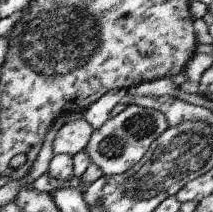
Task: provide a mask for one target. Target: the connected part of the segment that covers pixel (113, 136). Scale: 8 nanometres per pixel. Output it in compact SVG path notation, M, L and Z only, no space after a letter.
M129 105L115 118L107 120L99 130L94 130L87 148L84 150L91 161L97 164L102 175L115 178L115 176L124 174L134 168L135 164L139 164L147 154L151 144L163 132L166 132L168 127L167 118L159 110Z

